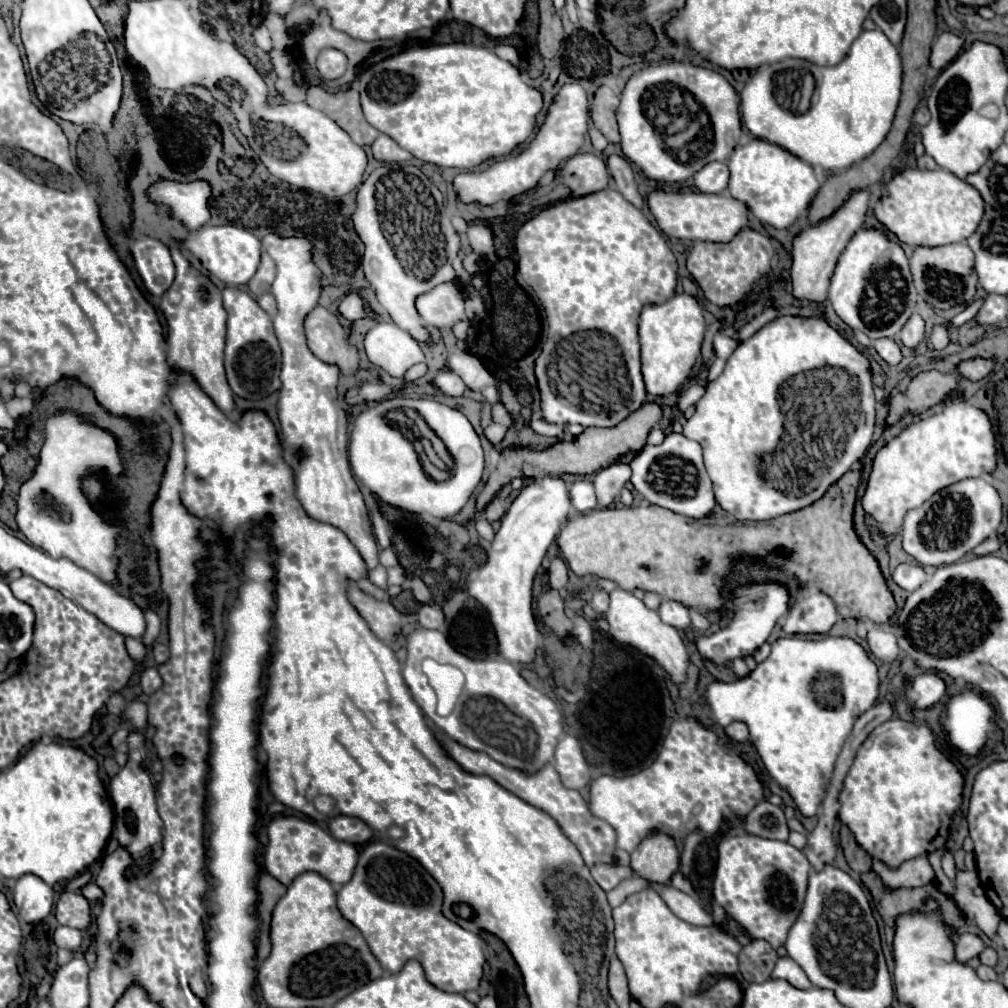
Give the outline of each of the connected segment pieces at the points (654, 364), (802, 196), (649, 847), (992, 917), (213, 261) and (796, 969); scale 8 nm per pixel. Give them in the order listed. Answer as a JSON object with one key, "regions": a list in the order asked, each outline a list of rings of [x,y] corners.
{"regions":[[[[682,292],[674,294],[662,304],[646,304],[640,312],[638,338],[640,338],[640,356],[642,356],[642,376],[648,394],[664,396],[682,386],[696,364],[704,338],[706,322],[702,308],[696,298]]],[[[758,138],[750,140],[746,146],[736,148],[728,162],[728,168],[728,190],[732,198],[744,202],[748,206],[748,212],[756,216],[762,224],[770,224],[778,230],[792,226],[796,218],[804,216],[816,192],[820,190],[820,180],[808,162],[800,160],[798,156],[776,144]]],[[[664,834],[646,838],[630,856],[630,868],[638,878],[652,884],[668,884],[680,868],[680,854],[676,842]]],[[[958,872],[956,874],[956,894],[954,900],[966,918],[972,918],[976,926],[988,936],[994,938],[1002,916],[996,912],[994,904],[986,896],[976,896],[972,890],[978,886],[976,872]]],[[[232,224],[202,226],[196,234],[188,236],[188,248],[212,276],[216,276],[218,280],[232,284],[232,286],[248,284],[248,280],[256,274],[256,268],[260,264],[260,254],[262,254],[260,240],[246,228],[232,226]]],[[[780,958],[776,962],[776,968],[774,968],[774,978],[782,978],[782,980],[788,980],[792,986],[796,988],[810,988],[812,982],[808,980],[808,976],[804,974],[804,970],[792,960],[792,958]]]]}

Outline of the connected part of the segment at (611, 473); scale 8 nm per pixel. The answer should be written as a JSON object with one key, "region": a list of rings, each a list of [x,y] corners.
{"region":[[[612,464],[604,470],[600,470],[594,478],[598,506],[608,508],[628,480],[630,480],[630,466],[628,464]]]}

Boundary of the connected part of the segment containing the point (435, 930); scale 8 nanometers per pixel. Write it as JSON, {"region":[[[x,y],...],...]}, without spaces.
{"region":[[[370,842],[360,852],[360,866],[348,884],[338,890],[338,908],[346,920],[350,920],[368,942],[372,954],[378,958],[380,966],[388,972],[400,972],[408,960],[418,960],[426,972],[426,978],[444,992],[468,992],[480,986],[484,974],[484,940],[470,930],[464,930],[456,922],[450,922],[442,914],[442,888],[428,874],[418,860],[408,856],[406,852],[394,848],[386,842]]]}

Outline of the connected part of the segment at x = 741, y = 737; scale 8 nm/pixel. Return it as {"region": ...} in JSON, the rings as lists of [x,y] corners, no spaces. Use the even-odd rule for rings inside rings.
{"region":[[[732,722],[730,726],[726,726],[726,734],[736,742],[744,742],[748,740],[748,726],[744,722]]]}

